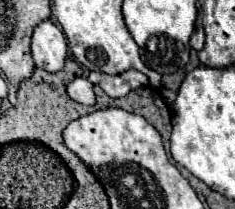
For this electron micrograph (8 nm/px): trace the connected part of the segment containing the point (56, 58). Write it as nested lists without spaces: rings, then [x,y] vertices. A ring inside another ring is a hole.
[[[50,20],[40,22],[34,28],[32,36],[34,64],[38,68],[44,68],[46,72],[60,72],[64,68],[66,56],[68,56],[68,46],[64,32]]]

